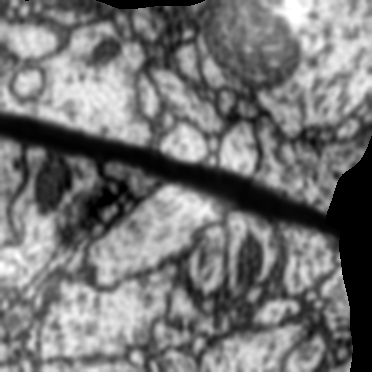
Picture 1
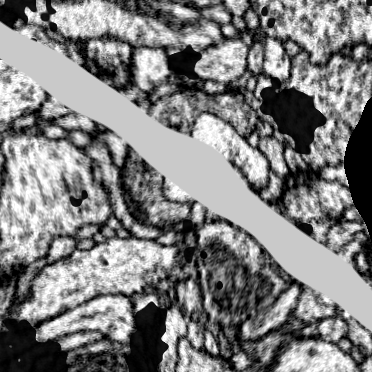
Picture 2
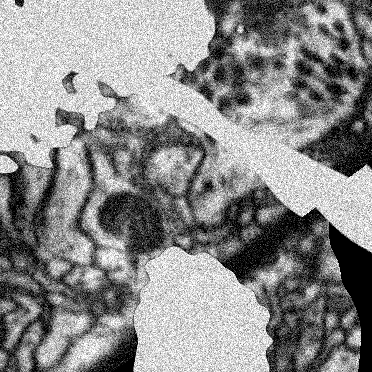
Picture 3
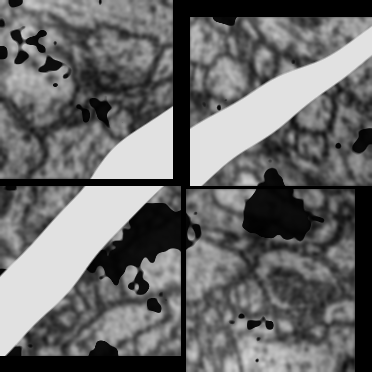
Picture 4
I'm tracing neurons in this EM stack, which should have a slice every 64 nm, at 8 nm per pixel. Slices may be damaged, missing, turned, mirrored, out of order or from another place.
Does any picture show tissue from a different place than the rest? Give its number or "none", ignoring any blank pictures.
3

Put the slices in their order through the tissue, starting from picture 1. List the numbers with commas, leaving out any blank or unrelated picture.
1, 4, 2

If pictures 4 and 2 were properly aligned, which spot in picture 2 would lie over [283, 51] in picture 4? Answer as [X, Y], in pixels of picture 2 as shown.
[273, 36]

